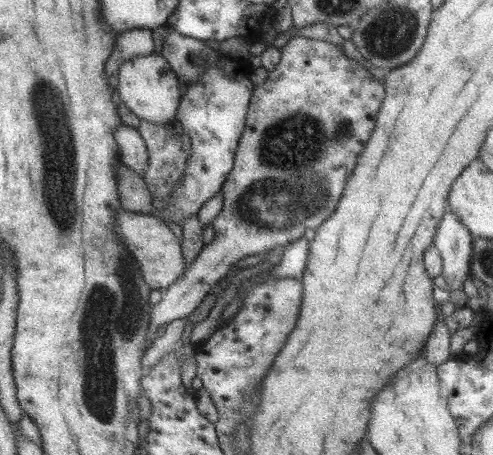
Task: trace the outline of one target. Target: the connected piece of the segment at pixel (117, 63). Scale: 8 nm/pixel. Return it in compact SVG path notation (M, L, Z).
M136 29L122 32L117 35L114 50L106 62L106 74L112 88L112 100L120 104L121 100L116 93L119 84L119 68L123 62L137 56L154 53L154 36L152 29Z

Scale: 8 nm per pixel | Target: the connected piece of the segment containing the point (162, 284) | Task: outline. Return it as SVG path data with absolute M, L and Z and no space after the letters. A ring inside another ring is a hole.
M121 209L117 214L114 232L127 246L129 253L133 254L151 290L164 290L172 286L188 267L183 253L182 238L176 238L176 234L170 230L168 225L169 223L164 221L158 212L144 214Z

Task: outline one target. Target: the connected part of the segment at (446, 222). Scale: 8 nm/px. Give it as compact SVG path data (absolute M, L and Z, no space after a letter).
M449 209L440 221L434 245L440 251L443 260L441 274L450 290L460 290L466 279L471 276L474 237L470 230L452 214Z

